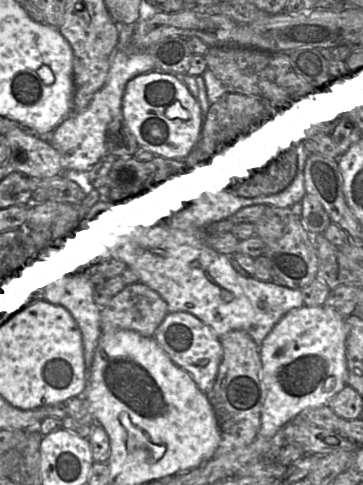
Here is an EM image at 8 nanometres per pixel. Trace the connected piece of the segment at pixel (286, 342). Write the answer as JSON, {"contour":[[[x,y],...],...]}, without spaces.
{"contour":[[[326,305],[302,306],[288,311],[267,334],[259,348],[263,405],[256,438],[272,439],[300,412],[328,405],[347,385],[346,318]]]}

